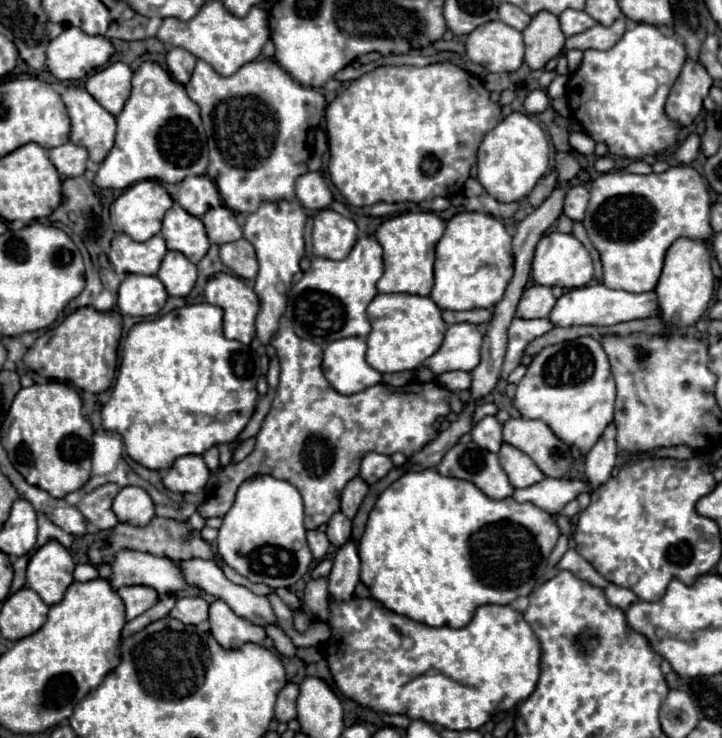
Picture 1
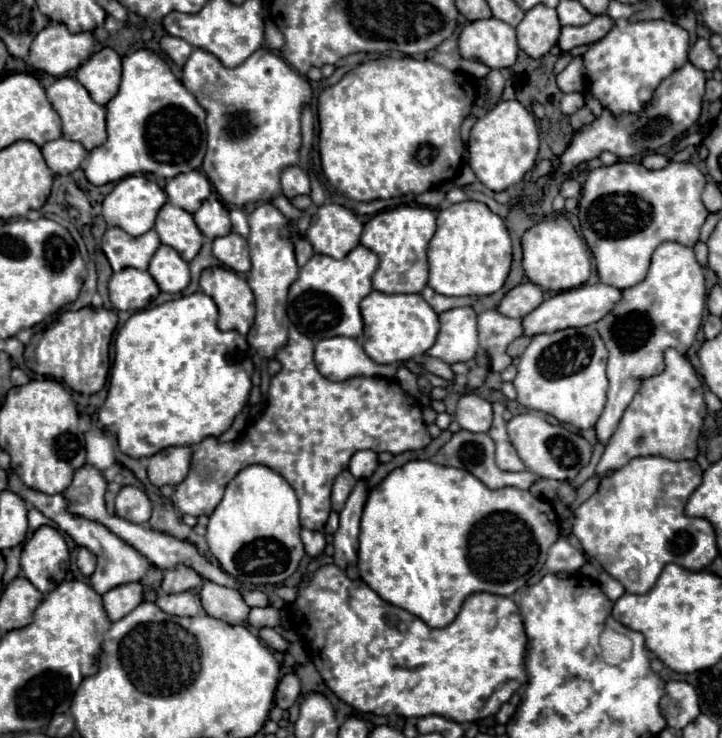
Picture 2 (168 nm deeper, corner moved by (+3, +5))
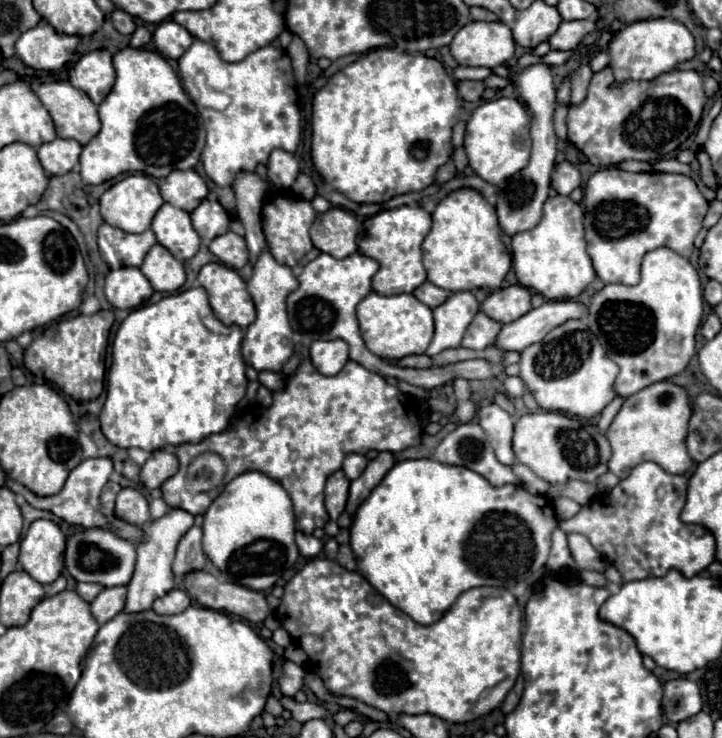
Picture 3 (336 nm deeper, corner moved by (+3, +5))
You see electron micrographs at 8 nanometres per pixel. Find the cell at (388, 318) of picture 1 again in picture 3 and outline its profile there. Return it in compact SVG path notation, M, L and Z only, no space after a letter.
M370 292L356 306L356 314L358 314L366 348L384 360L400 360L410 354L424 354L434 336L432 310L420 300L416 300L414 294L382 296L382 294Z

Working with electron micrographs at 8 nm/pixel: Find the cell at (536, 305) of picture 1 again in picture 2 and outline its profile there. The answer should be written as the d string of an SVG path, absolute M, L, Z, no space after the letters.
M524 282L524 284L518 284L512 290L508 290L504 294L504 298L500 300L500 304L496 306L496 310L504 316L524 318L540 304L542 304L542 290L532 282Z

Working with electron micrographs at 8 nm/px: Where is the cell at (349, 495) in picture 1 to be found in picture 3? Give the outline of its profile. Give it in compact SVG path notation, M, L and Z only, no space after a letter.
M342 470L334 472L326 482L326 510L332 520L338 520L338 516L344 512L348 500L348 486L350 480Z

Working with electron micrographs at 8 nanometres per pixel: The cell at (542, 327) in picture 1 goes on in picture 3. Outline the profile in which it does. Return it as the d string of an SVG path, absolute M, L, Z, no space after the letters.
M478 312L472 320L472 324L468 326L468 332L462 340L464 348L472 348L472 350L484 350L488 346L496 344L496 338L502 330L502 324L488 318L484 312Z

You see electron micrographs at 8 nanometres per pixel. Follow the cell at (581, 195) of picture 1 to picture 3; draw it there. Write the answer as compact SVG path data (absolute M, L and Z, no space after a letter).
M560 162L552 172L552 188L558 194L568 196L578 186L580 186L580 172L570 162Z

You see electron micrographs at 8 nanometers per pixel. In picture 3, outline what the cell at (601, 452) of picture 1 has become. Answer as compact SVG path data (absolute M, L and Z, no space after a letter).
M656 248L644 256L642 278L636 286L608 284L592 296L588 304L588 326L590 326L590 332L604 346L606 354L620 368L620 374L614 382L616 396L630 398L632 394L650 386L652 382L668 380L688 366L692 354L696 352L694 336L702 322L702 308L704 308L702 284L696 268L684 256L676 254L670 248Z

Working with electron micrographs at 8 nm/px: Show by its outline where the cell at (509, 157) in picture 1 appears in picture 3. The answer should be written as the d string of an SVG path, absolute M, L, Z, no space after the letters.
M514 98L484 102L472 112L466 124L464 148L470 160L470 168L490 184L500 184L520 172L528 164L530 146L530 114L526 112L524 104Z

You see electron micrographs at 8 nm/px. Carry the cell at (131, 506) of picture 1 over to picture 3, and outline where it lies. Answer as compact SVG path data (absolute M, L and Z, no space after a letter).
M122 488L116 498L116 518L126 520L130 524L142 526L150 520L148 514L148 500L134 488Z

